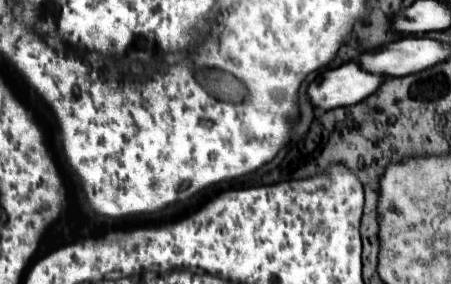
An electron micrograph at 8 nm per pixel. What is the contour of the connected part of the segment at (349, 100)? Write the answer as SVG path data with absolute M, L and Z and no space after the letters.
M352 60L338 68L326 70L320 82L310 84L308 96L314 106L332 110L338 106L362 102L372 92L376 92L384 80L384 74L372 74L364 70L356 60Z

